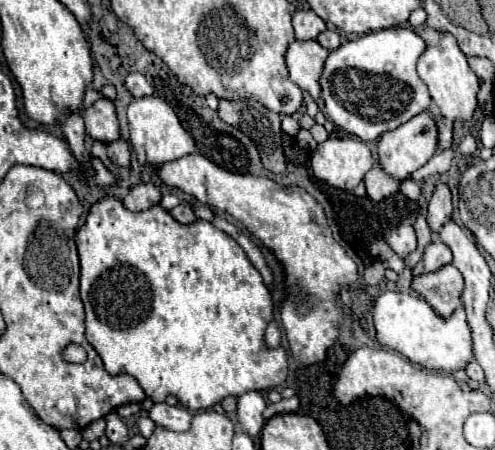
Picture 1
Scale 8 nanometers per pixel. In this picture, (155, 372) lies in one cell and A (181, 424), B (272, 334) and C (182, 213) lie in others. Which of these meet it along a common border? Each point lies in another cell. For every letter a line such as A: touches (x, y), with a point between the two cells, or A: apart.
A: touches (188, 408)
B: touches (264, 340)
C: touches (178, 220)

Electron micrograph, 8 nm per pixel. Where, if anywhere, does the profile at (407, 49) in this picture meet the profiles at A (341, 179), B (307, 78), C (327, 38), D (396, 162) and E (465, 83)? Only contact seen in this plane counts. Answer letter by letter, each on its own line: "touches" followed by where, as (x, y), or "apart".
A: touches (359, 138)
B: touches (319, 76)
C: touches (337, 47)
D: touches (401, 123)
E: touches (420, 76)

